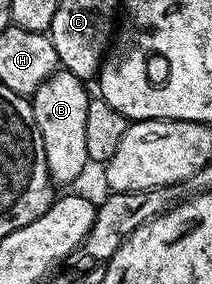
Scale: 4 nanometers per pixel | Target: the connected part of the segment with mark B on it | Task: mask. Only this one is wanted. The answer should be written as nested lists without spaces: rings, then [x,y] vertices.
[[[59,68],[32,94],[32,104],[36,115],[36,127],[40,127],[40,157],[44,162],[44,169],[48,172],[49,180],[55,186],[70,185],[82,172],[90,161],[88,142],[84,140],[84,126],[88,120],[88,103],[91,94],[86,93],[87,82],[67,69]]]

